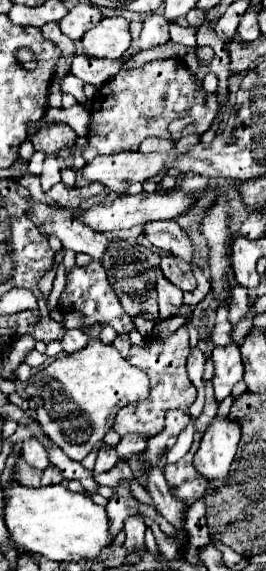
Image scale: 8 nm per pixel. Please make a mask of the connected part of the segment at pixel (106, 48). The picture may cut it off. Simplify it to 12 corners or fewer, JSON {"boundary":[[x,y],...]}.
{"boundary":[[102,18],[82,38],[88,56],[122,58],[130,22]]}

